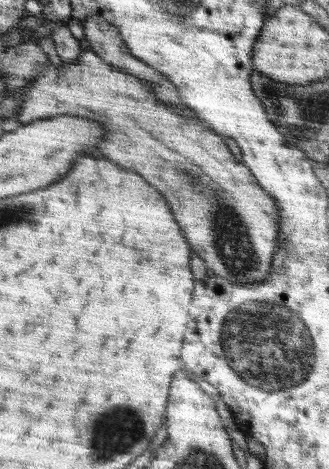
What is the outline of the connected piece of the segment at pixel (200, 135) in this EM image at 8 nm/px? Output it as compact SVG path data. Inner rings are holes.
M83 50L73 62L63 62L59 66L50 63L43 67L30 83L16 91L16 96L23 101L17 119L24 126L42 118L76 115L102 123L106 139L98 145L100 153L106 159L120 163L120 167L140 171L152 187L160 187L160 191L168 195L168 203L172 203L172 211L176 211L176 219L180 219L180 227L184 227L184 235L188 235L192 251L202 257L208 270L231 284L259 283L268 279L281 235L280 207L276 200L264 191L251 170L232 155L222 136L196 118L184 119L154 93L151 83L113 68L92 50Z

